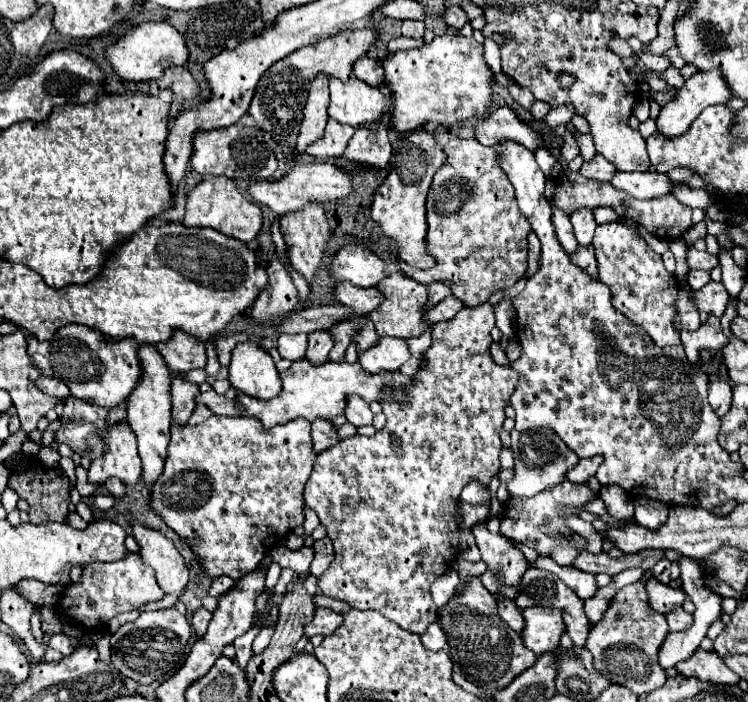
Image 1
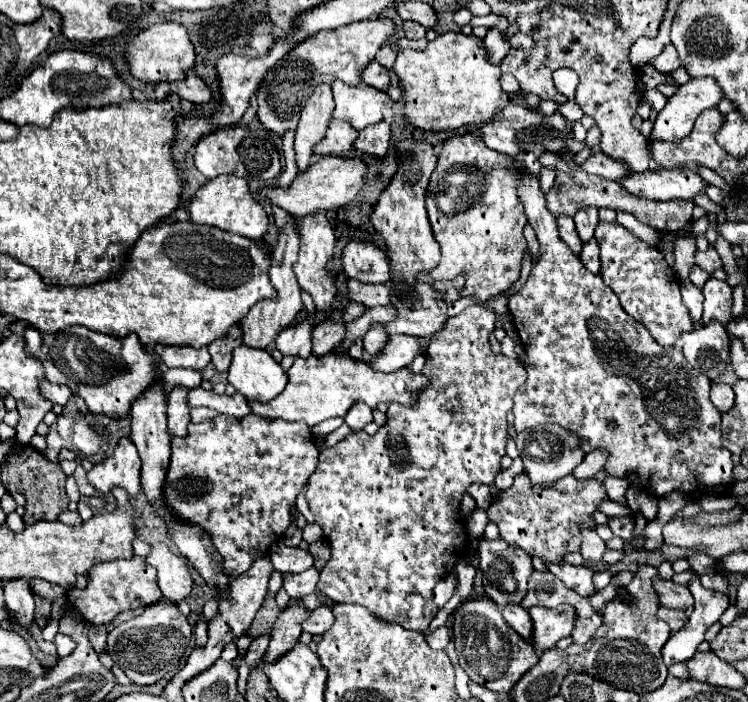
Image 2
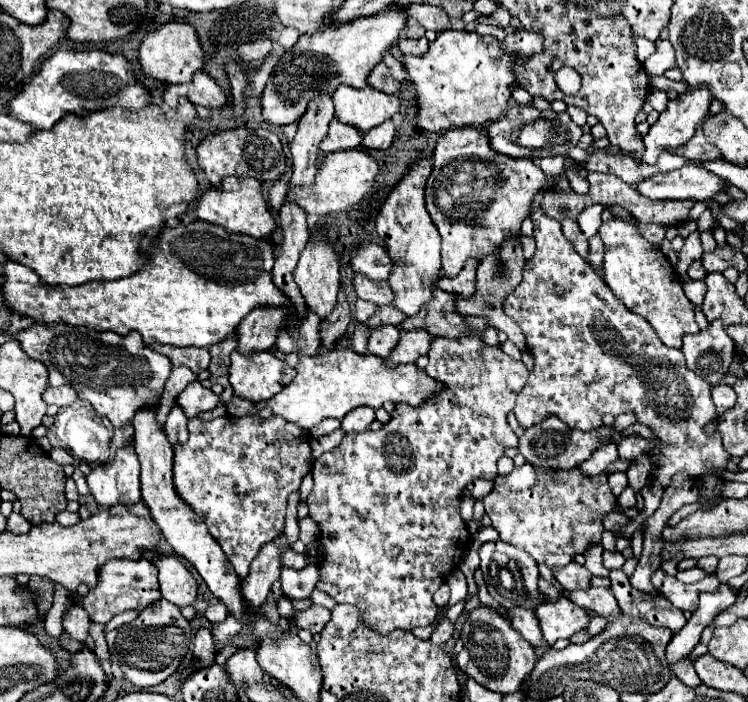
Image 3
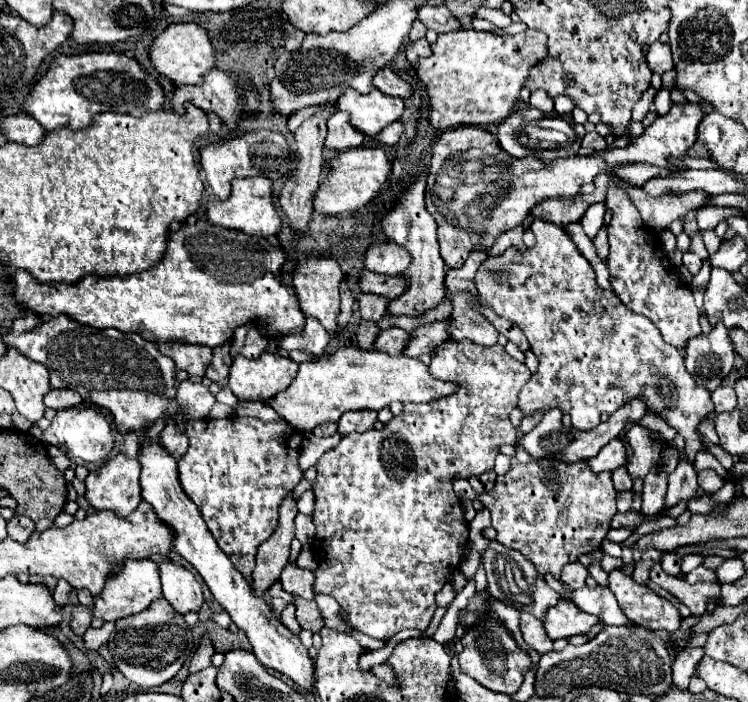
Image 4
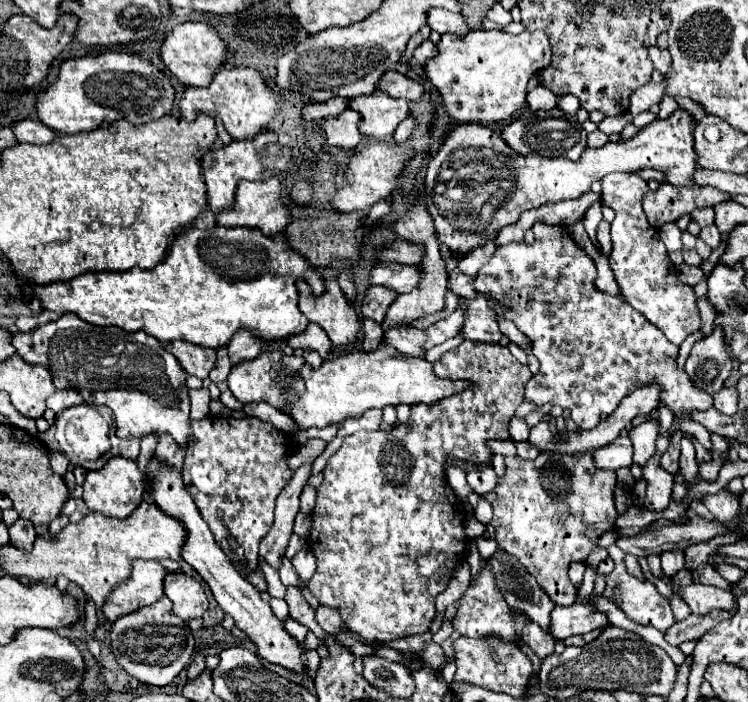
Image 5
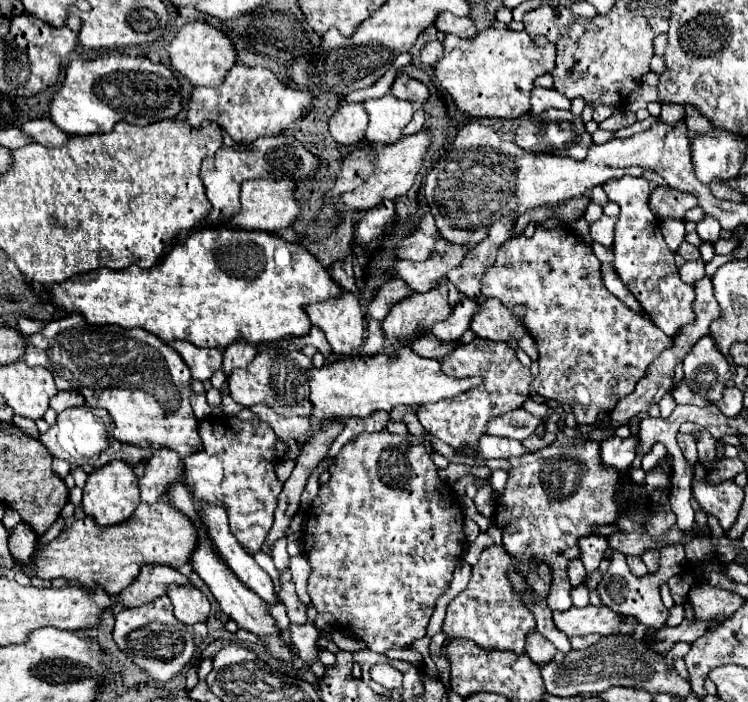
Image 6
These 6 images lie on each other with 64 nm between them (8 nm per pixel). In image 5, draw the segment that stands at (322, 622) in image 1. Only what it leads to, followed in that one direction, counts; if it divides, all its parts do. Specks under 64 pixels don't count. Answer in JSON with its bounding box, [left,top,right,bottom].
[284,586,327,640]

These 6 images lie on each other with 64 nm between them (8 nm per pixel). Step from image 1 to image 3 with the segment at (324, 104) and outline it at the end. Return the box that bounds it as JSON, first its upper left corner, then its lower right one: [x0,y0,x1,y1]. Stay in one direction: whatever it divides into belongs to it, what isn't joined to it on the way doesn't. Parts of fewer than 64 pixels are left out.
[288,96,334,188]

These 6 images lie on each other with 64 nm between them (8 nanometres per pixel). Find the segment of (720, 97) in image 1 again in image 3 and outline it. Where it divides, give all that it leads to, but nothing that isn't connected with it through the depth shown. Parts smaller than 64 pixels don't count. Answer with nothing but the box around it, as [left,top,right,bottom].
[642,86,712,164]

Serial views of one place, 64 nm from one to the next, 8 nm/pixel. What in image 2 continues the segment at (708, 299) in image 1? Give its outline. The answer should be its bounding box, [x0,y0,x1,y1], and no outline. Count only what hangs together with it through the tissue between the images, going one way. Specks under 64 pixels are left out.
[702,276,732,326]

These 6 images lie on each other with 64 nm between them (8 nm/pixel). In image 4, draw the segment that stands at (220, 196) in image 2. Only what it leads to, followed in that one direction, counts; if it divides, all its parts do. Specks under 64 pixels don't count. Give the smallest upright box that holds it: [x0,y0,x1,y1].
[206,176,282,236]

